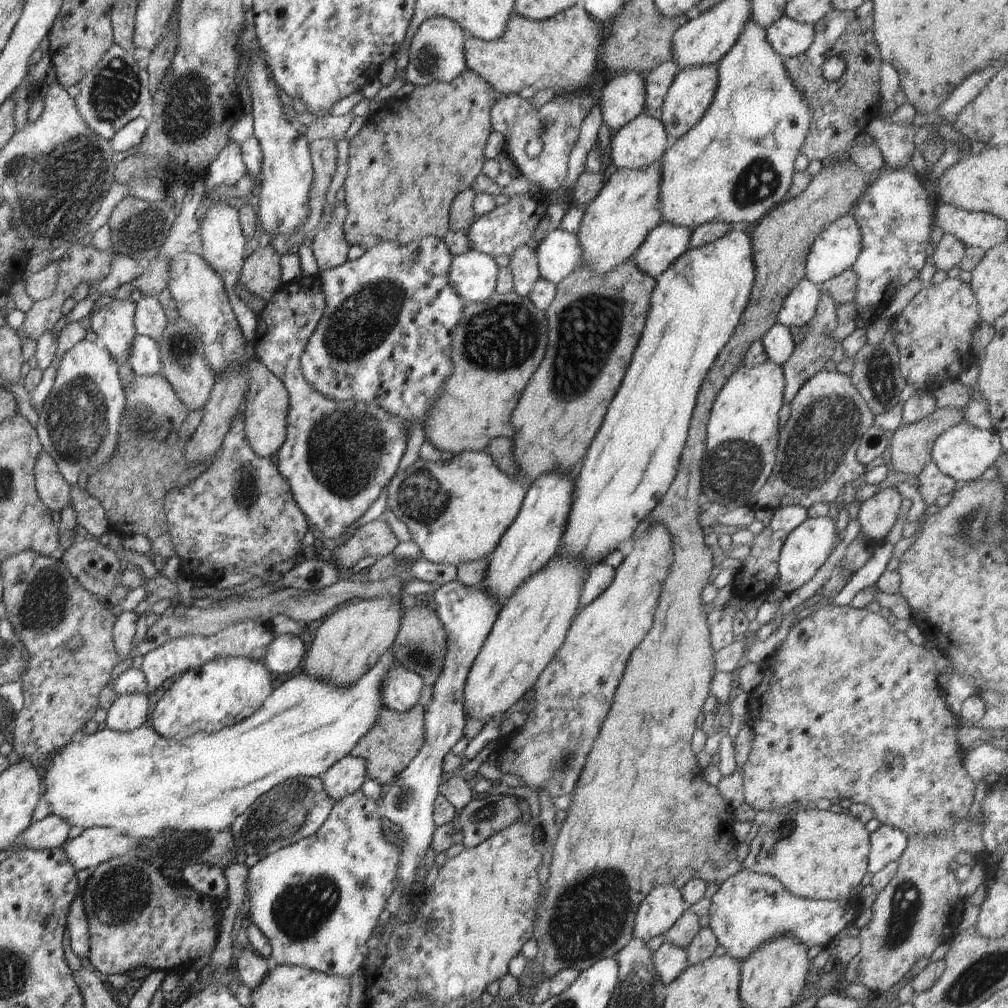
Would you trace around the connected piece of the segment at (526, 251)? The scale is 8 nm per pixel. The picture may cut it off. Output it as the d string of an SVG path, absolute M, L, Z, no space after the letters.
M524 245L511 254L509 266L513 274L513 290L527 297L532 285L541 278L537 263L537 252Z

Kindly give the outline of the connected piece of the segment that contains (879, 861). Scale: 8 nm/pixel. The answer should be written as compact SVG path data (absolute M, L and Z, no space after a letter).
M880 825L876 832L869 835L870 852L868 855L867 872L874 874L902 856L908 838L898 828L888 825Z

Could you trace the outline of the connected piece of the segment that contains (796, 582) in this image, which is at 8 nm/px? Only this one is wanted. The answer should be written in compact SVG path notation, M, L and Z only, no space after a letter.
M828 516L807 518L801 525L798 525L787 536L781 554L779 555L779 584L778 588L790 594L802 584L812 580L816 571L824 562L831 552L842 540L842 535L836 534L836 524Z

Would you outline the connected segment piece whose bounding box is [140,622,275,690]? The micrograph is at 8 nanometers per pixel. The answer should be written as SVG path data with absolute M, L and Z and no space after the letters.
M269 623L265 624L232 624L222 632L212 635L211 637L202 637L201 635L192 635L180 637L168 641L165 645L151 650L144 655L144 660L140 670L144 673L146 682L150 690L160 688L168 678L183 674L190 669L202 666L207 662L222 657L250 657L253 660L264 660L267 646L274 640Z

